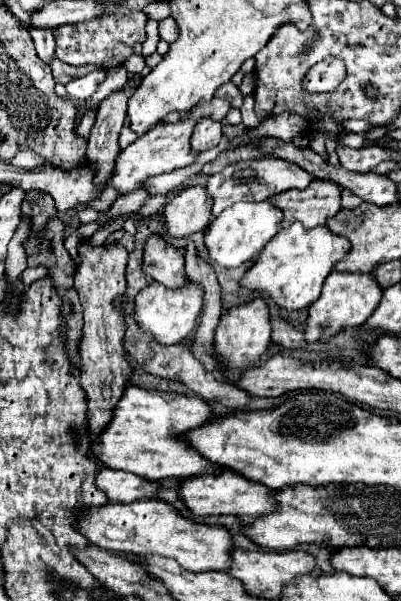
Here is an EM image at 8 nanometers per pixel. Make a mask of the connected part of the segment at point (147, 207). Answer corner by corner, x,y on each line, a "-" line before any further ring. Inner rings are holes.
169,193
166,195
154,195
149,198
149,200
146,202
145,205
142,206
142,208
138,211
138,213
143,218
149,218
153,215
155,215
158,210
164,206
164,203
166,203
165,198
167,196
170,196

